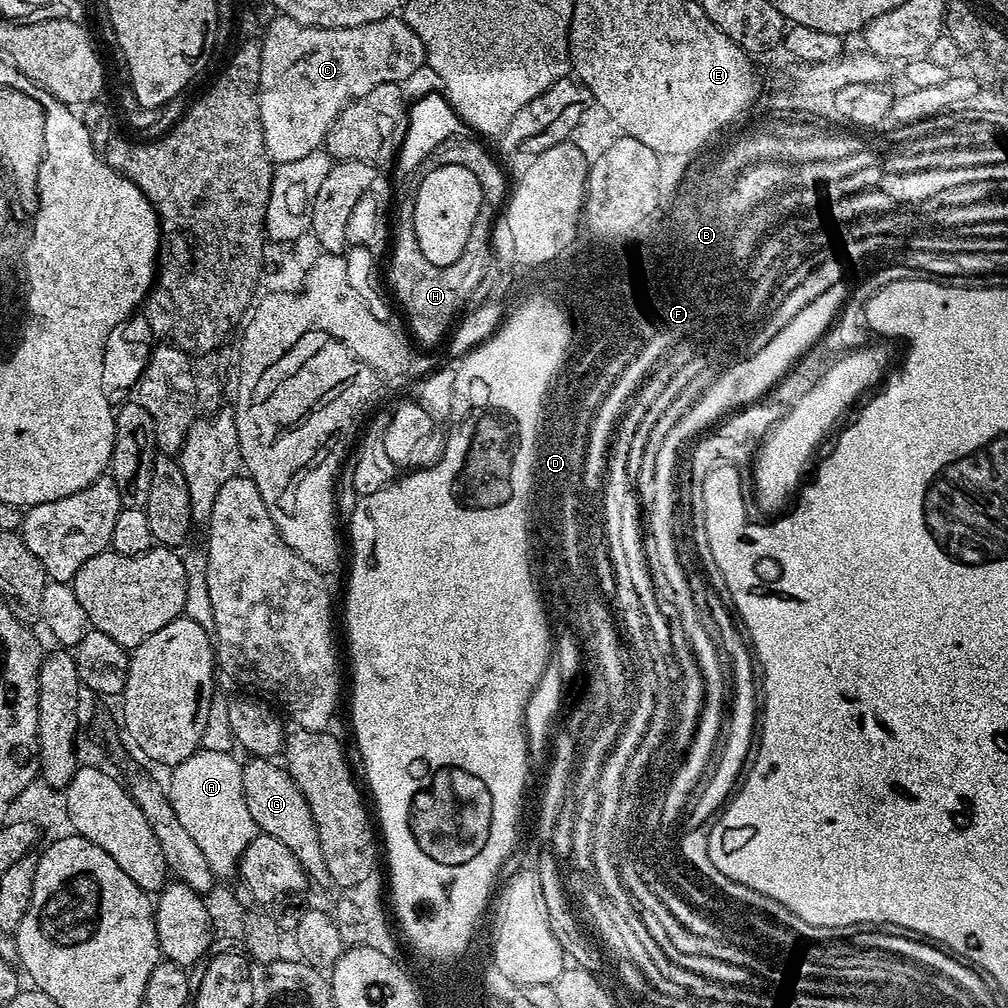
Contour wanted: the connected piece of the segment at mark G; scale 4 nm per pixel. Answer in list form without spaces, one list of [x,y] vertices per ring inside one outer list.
[[[255,755],[243,761],[242,790],[246,807],[250,809],[250,818],[254,818],[257,829],[263,835],[278,838],[282,846],[288,847],[290,854],[298,858],[313,885],[331,885],[332,878],[330,870],[326,870],[326,858],[322,856],[322,842],[316,829],[314,814],[310,814],[310,806],[302,790],[298,790],[287,767],[283,763],[275,764],[276,762],[275,759]]]

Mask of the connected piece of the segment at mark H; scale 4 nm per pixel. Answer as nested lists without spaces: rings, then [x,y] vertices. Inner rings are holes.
[[[411,191],[399,193],[398,199],[394,204],[394,231],[390,237],[390,253],[392,257],[388,260],[388,282],[386,284],[392,287],[392,292],[396,295],[396,300],[400,303],[400,308],[404,311],[404,316],[408,319],[408,324],[412,327],[412,332],[416,335],[416,340],[426,347],[432,348],[440,339],[449,335],[450,329],[457,323],[458,317],[465,311],[466,306],[460,302],[460,272],[452,265],[448,268],[434,266],[434,262],[429,262],[426,254],[422,254],[422,246],[418,246],[418,238],[414,234],[414,202],[415,195]]]

